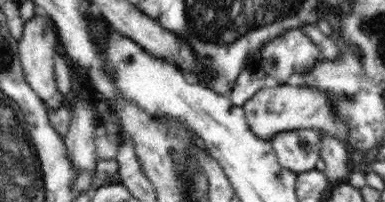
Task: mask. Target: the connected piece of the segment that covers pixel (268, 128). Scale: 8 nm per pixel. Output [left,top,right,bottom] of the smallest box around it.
[242,83,348,143]

